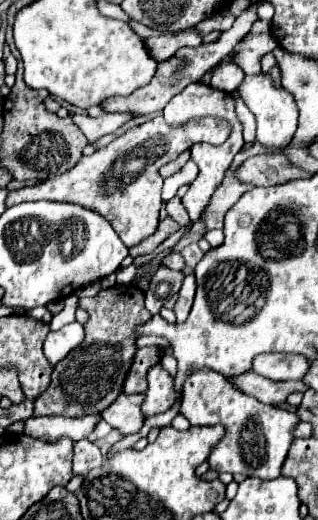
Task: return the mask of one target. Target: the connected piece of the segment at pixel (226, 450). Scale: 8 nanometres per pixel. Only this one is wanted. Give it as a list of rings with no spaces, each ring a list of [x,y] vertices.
[[[196,369],[192,371],[186,379],[184,379],[184,387],[182,387],[182,403],[180,403],[180,409],[178,413],[184,415],[190,425],[216,425],[216,423],[222,423],[226,427],[226,435],[224,439],[220,441],[220,445],[216,445],[216,449],[210,453],[208,457],[208,463],[210,463],[210,469],[218,471],[218,473],[242,473],[246,477],[260,477],[260,479],[276,479],[280,475],[280,467],[284,463],[284,457],[290,449],[290,443],[292,443],[292,429],[298,425],[298,417],[296,413],[290,413],[290,411],[282,411],[274,405],[264,405],[260,403],[258,399],[246,395],[246,393],[240,393],[238,389],[234,389],[226,379],[224,375],[212,371],[212,369]]]

